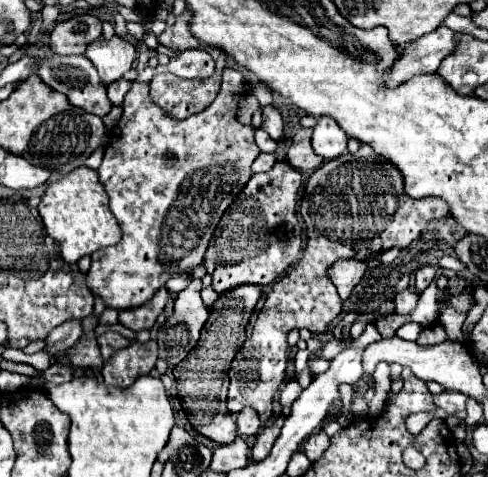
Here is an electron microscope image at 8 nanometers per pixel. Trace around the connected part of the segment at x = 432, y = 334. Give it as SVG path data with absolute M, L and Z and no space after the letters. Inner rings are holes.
M428 325L428 327L424 327L424 331L416 339L416 343L418 345L436 345L436 343L442 343L446 339L448 337L446 337L446 331L442 325Z

